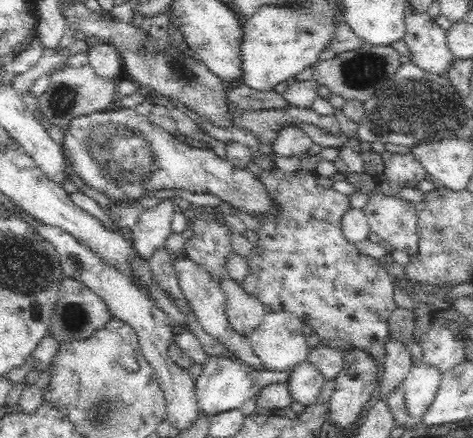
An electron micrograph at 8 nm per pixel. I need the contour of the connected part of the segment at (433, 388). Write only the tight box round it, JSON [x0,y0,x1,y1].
[403,362,441,418]

